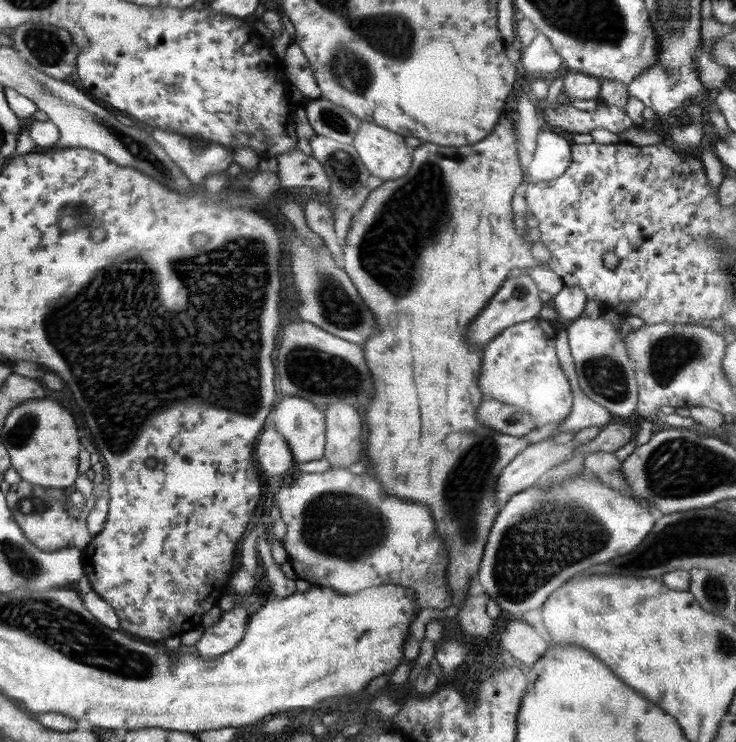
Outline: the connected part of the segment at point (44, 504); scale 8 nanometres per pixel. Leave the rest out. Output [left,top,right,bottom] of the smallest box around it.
[6,480,92,552]

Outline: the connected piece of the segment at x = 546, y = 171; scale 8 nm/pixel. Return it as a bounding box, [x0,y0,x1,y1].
[528,129,571,180]

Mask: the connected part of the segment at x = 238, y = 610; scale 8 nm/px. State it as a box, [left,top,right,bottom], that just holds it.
[195,603,250,658]

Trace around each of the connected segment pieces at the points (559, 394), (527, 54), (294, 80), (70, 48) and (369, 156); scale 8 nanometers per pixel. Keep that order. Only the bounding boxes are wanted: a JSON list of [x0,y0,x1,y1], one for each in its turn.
[[478,316,573,428],[521,33,564,78],[281,41,321,100],[10,21,79,80],[352,122,412,180]]

